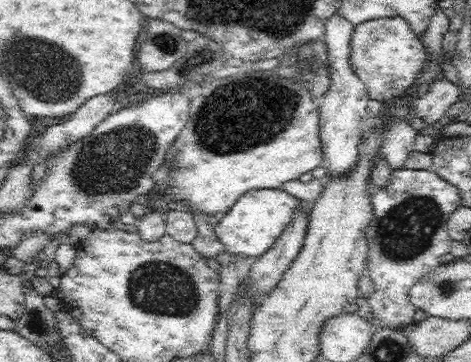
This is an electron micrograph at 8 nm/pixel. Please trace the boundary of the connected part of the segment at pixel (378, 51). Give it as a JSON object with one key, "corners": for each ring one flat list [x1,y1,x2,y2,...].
{"corners":[[400,16,379,18,354,25,350,40,350,63,365,84,369,98,389,100,415,88,416,78,427,62,427,50,421,37]]}

